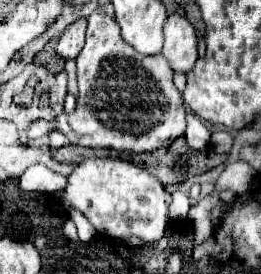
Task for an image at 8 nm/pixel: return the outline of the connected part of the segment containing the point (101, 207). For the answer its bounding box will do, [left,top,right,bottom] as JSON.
[63,157,171,243]

